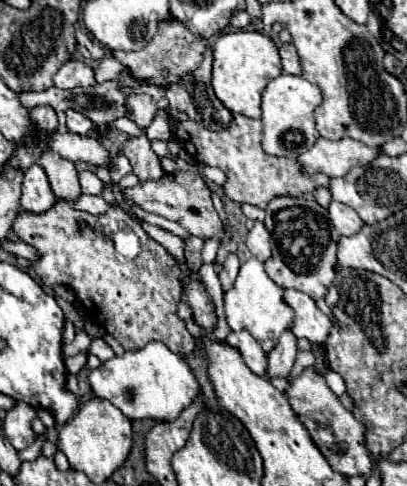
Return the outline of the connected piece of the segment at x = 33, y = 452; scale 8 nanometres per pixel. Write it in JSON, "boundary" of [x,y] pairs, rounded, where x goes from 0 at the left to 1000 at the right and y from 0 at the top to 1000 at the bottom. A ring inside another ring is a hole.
{"boundary":[[[91,893],[86,909],[57,926],[47,926],[47,942],[61,951],[61,947],[86,947],[96,934],[101,934],[101,922],[111,914],[111,893]]]}

